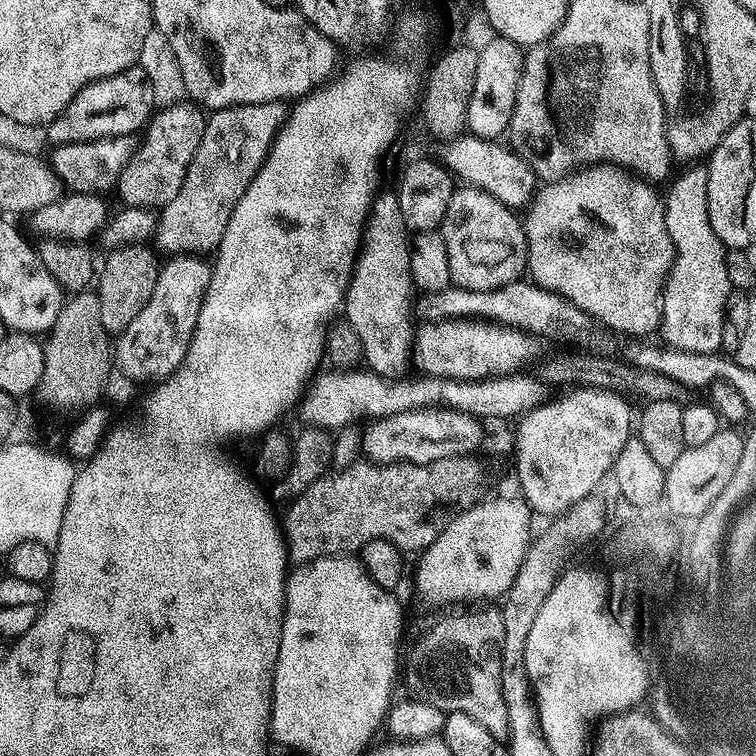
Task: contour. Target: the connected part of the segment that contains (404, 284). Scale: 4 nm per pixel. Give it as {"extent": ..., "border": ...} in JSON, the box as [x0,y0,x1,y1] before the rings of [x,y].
{"extent":[342,194,414,380],"border":[[[395,194],[379,197],[373,207],[373,214],[369,217],[368,227],[365,229],[365,238],[362,242],[360,256],[357,257],[357,266],[353,269],[352,281],[348,284],[348,293],[344,296],[342,312],[347,324],[362,338],[364,347],[363,363],[377,376],[385,380],[400,380],[407,377],[408,363],[414,360],[414,285],[410,274],[410,233],[406,222],[402,222],[402,210],[398,206]]]}

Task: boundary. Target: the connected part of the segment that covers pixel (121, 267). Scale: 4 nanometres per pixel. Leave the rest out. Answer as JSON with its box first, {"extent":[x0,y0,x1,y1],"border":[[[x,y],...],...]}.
{"extent":[94,244,162,334],"border":[[[148,244],[116,248],[107,255],[104,264],[102,260],[94,291],[102,302],[102,326],[106,326],[109,334],[119,334],[130,326],[130,322],[134,322],[134,318],[138,318],[142,306],[150,302],[150,294],[154,294],[154,282],[158,282],[162,264],[159,259],[156,261],[157,253]]]}

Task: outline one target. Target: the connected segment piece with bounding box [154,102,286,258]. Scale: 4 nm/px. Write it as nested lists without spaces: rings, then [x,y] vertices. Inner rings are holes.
[[[262,102],[217,108],[205,119],[202,142],[198,142],[190,170],[186,170],[182,190],[178,190],[174,202],[158,212],[154,244],[161,253],[168,252],[164,254],[172,258],[215,253],[222,234],[226,234],[226,222],[230,222],[238,198],[246,194],[246,186],[250,186],[254,174],[258,174],[262,163],[260,144],[271,145],[284,124],[285,115],[283,103]]]

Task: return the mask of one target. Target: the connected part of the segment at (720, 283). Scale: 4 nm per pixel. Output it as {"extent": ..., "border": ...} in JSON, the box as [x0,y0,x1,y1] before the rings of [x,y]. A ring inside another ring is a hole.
{"extent":[658,166,733,354],"border":[[[704,166],[685,168],[688,169],[667,185],[668,193],[665,191],[662,196],[666,230],[670,230],[676,257],[664,281],[658,332],[664,335],[663,343],[667,347],[683,352],[716,354],[724,342],[724,312],[733,287],[728,277],[725,246],[710,226],[708,169]]]}

